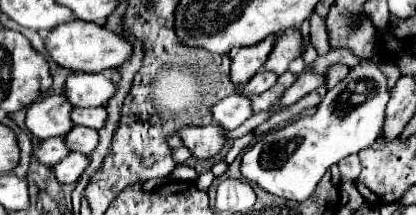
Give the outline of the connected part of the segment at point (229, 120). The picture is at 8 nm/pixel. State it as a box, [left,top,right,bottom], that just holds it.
[213,94,253,130]

